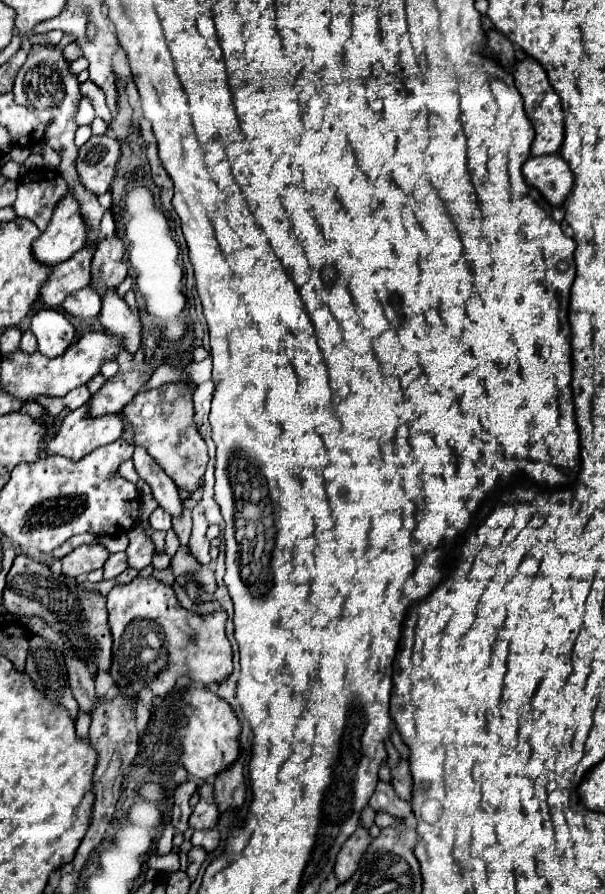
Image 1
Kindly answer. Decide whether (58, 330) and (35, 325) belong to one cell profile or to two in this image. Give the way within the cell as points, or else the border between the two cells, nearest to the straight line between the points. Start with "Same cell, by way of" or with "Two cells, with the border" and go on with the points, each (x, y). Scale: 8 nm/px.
Same cell, by way of (47, 325)

